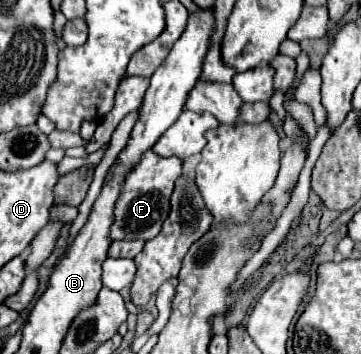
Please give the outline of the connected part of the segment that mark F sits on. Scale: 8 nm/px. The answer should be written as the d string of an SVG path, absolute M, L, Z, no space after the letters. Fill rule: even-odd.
M146 151L138 167L132 169L124 181L110 237L144 239L144 241L154 239L170 213L170 197L174 193L174 183L180 175L182 175L182 161L178 157L160 157L154 151Z

